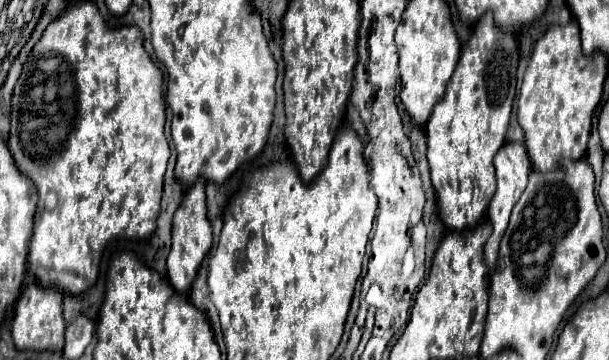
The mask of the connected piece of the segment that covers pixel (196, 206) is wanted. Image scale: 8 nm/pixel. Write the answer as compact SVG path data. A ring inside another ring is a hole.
M203 181L203 183L197 183L195 187L191 187L185 193L183 203L173 217L173 245L171 245L171 253L167 257L167 275L169 275L171 285L179 293L189 293L191 291L191 285L197 277L197 271L199 271L205 255L209 253L211 245L213 245L213 229L211 229L211 223L207 219L205 181Z

